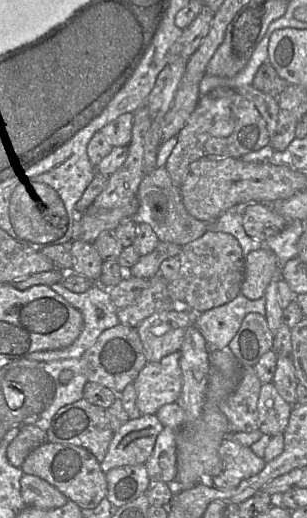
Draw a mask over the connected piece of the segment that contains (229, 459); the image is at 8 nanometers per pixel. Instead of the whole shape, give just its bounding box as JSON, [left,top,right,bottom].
[210,438,266,490]

